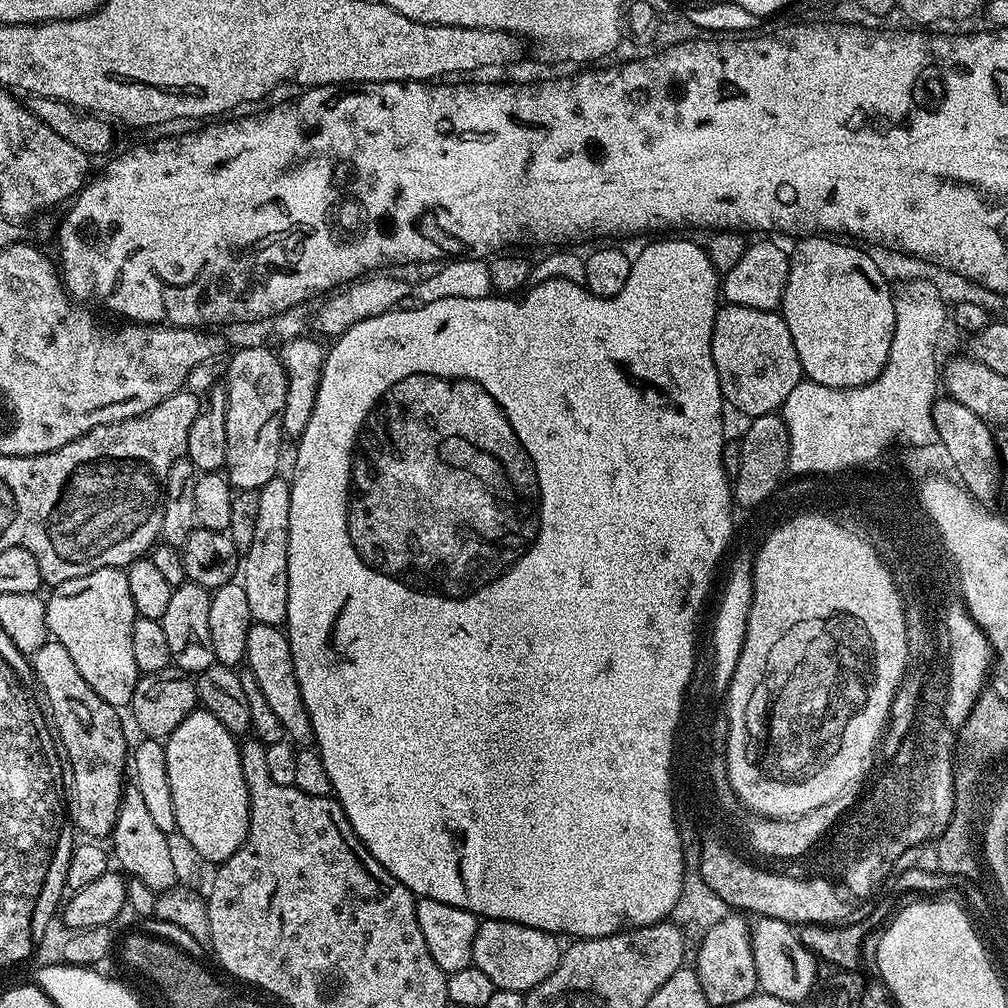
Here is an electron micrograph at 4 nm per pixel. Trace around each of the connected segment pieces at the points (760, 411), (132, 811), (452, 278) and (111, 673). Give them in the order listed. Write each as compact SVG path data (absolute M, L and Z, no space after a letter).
M725 303L716 313L714 330L712 331L712 357L718 370L720 392L729 405L732 404L748 418L764 416L768 412L783 409L786 398L798 386L804 371L798 358L798 350L794 350L794 338L790 336L790 326L786 326L783 315L779 311L767 312L754 310L750 306L738 306Z
M135 786L125 787L124 796L120 799L118 816L112 827L110 852L115 863L117 860L121 864L119 867L129 877L145 883L152 892L157 894L177 887L178 884L167 846L167 836L168 833L158 830L158 825L152 821L142 794L138 794Z
M457 258L453 261L447 261L438 272L430 275L426 280L422 280L415 285L410 282L406 282L400 278L394 278L392 276L380 276L384 274L372 274L367 277L363 277L357 281L353 281L352 284L341 287L338 291L331 293L327 296L312 297L308 301L298 303L290 309L283 311L282 314L272 315L270 318L256 320L254 323L228 323L223 325L220 330L221 339L228 345L231 345L231 349L248 349L261 347L265 340L272 336L278 336L280 340L292 339L296 336L311 335L323 338L322 336L328 336L327 338L335 338L340 336L350 326L356 325L358 322L365 321L366 318L374 318L379 314L393 311L400 303L403 303L406 298L413 297L415 303L429 304L434 301L441 301L442 298L482 298L491 295L493 291L492 276L489 274L489 263L484 260Z
M94 570L57 584L49 592L52 593L46 596L46 622L51 639L66 646L70 658L74 658L74 666L78 666L78 674L86 678L90 690L102 702L110 702L117 710L127 709L134 698L136 681L142 675L134 662L134 642L130 642L138 617L134 598L130 598L127 571Z

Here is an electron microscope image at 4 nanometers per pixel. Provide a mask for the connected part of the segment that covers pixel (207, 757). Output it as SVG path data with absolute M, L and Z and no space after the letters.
M197 710L192 712L168 736L164 744L166 754L166 774L170 778L170 794L174 798L176 826L187 841L211 862L223 862L242 846L248 833L248 791L242 778L240 744L237 737L214 718L214 714Z

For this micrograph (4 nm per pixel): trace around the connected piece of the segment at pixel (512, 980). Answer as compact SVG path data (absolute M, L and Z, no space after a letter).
M484 918L476 925L472 963L490 978L490 982L494 982L496 989L518 990L527 994L546 982L546 978L550 978L559 966L562 944L556 940L559 939L553 933L522 926L518 922Z

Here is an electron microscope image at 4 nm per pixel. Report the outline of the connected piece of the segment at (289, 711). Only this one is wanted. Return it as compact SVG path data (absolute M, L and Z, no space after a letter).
M253 623L246 634L244 659L247 671L254 674L258 682L258 690L262 690L270 710L278 714L278 722L282 722L285 737L297 746L311 745L314 740L312 723L310 714L306 710L306 702L302 702L302 690L298 686L298 678L294 674L294 662L287 631L275 624Z

